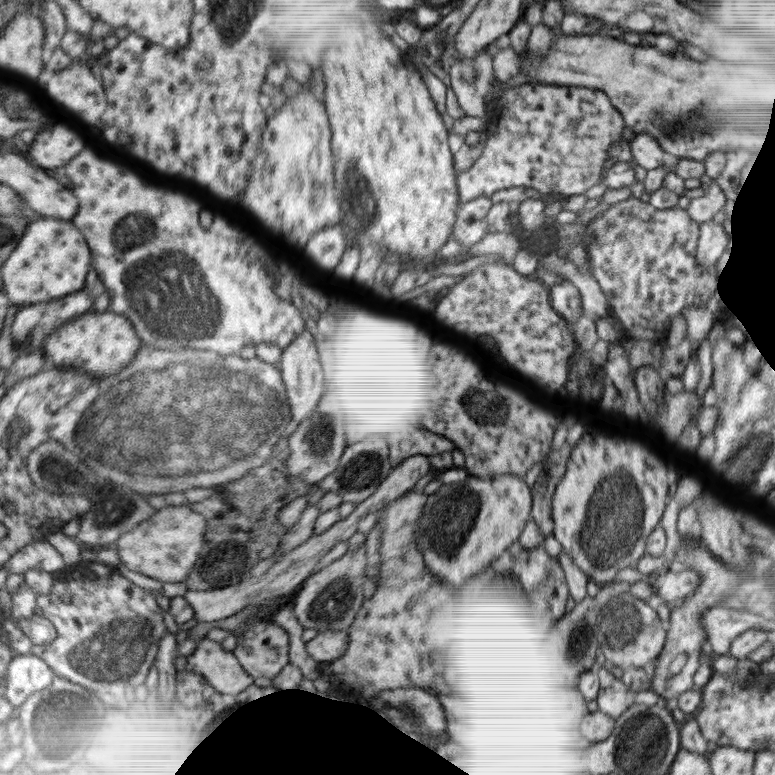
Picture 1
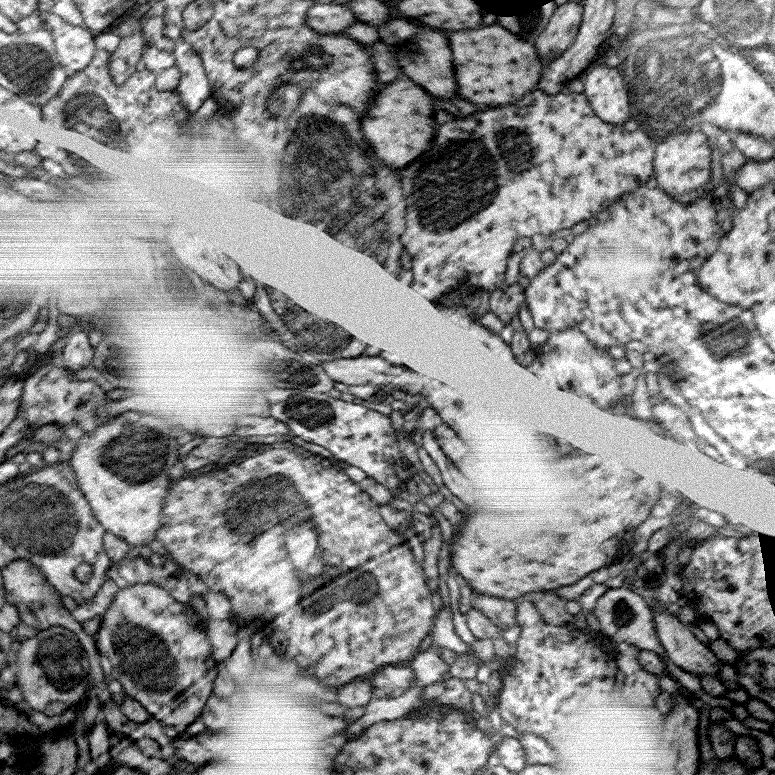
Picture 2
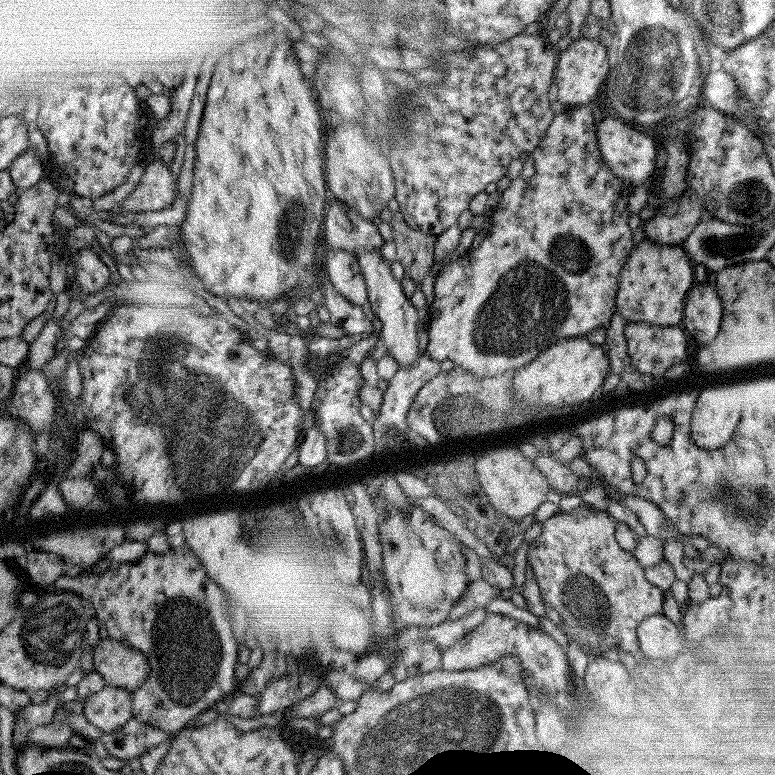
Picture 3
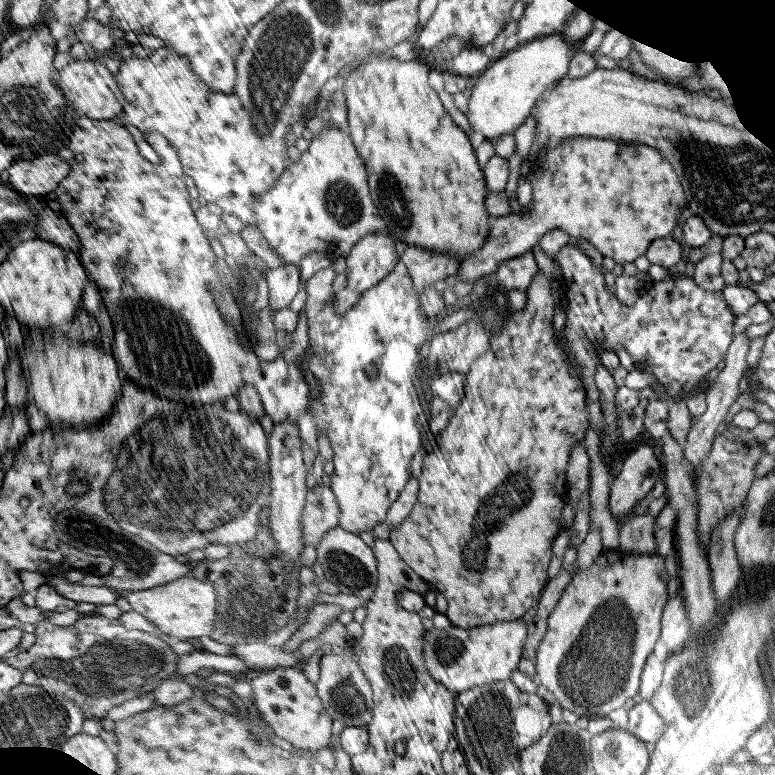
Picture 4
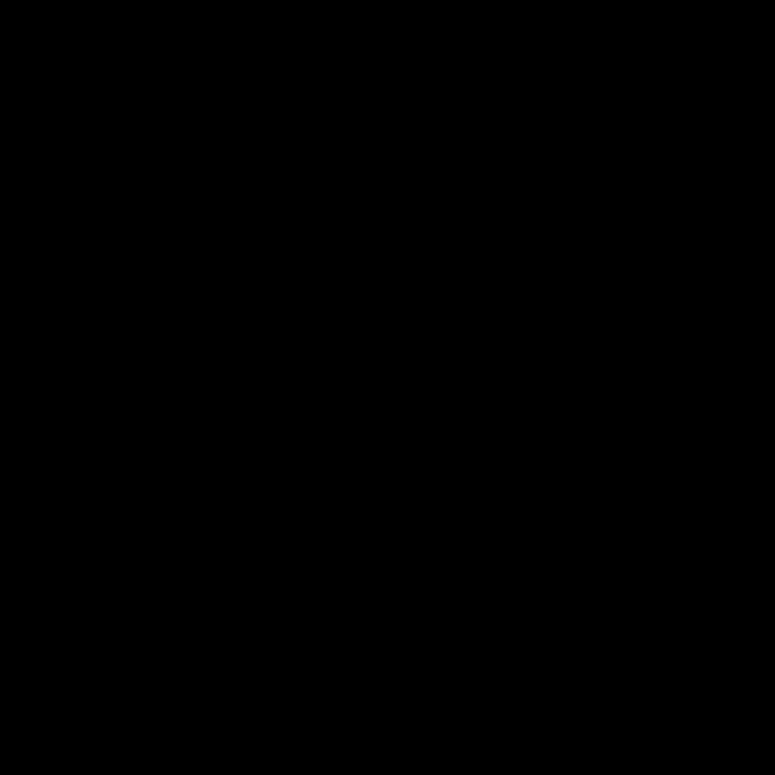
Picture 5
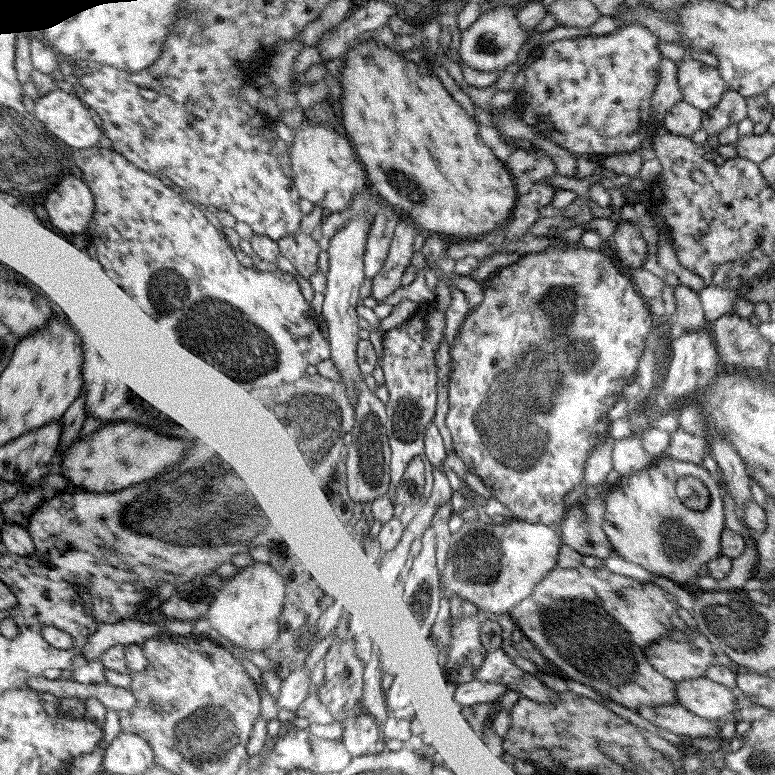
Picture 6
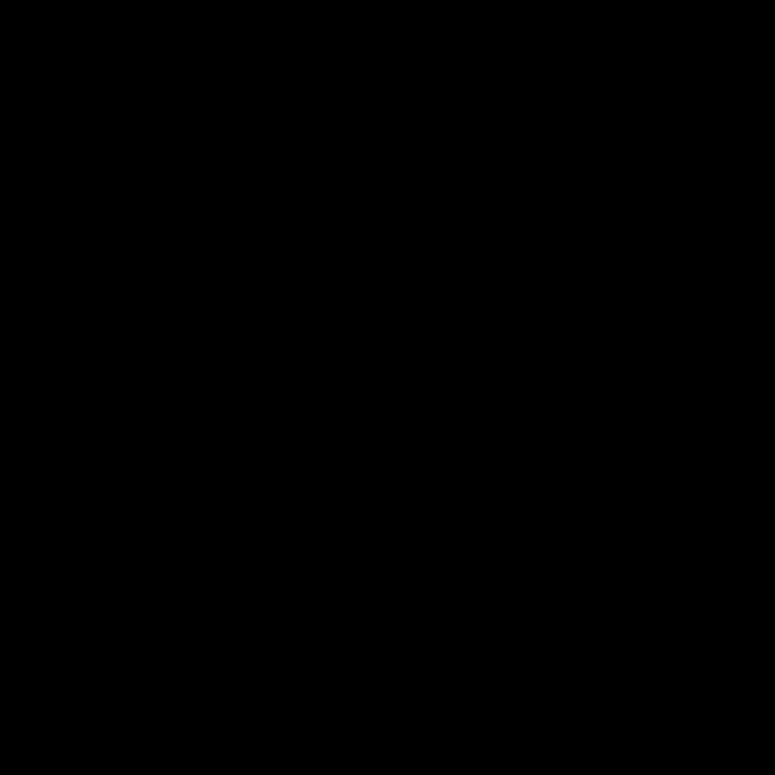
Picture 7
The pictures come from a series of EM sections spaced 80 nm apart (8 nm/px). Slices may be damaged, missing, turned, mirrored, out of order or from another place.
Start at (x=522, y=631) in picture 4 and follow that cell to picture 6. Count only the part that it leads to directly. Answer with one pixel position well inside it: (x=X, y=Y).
(x=486, y=565)

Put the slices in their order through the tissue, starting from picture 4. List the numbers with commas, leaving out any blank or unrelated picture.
4, 1, 2, 6, 3

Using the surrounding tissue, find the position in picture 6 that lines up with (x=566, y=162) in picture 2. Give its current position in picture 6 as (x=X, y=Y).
(x=148, y=231)

